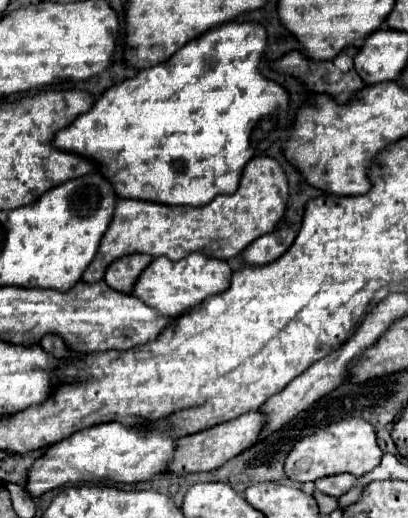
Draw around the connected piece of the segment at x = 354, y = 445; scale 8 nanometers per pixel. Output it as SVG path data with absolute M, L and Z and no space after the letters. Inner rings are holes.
M344 418L298 440L298 444L294 444L294 448L286 456L284 472L286 478L304 484L304 482L316 482L326 476L344 474L344 472L362 476L366 472L372 472L380 464L380 460L382 460L382 452L376 444L374 428L362 418Z

